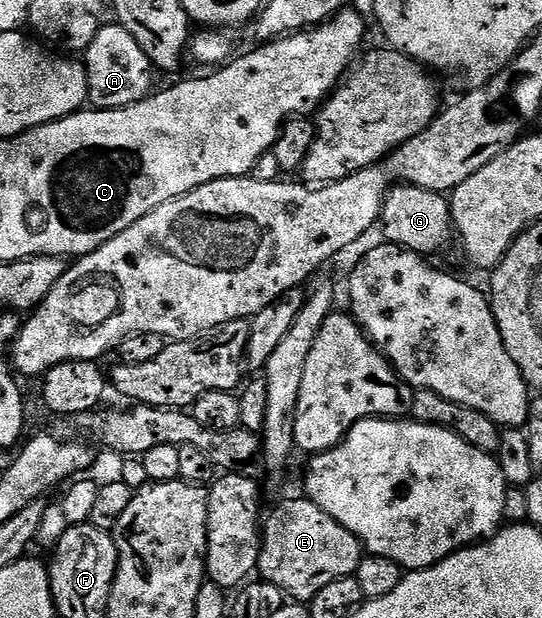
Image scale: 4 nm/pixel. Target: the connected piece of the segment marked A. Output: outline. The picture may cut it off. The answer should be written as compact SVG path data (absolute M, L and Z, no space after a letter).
M116 23L102 24L95 39L91 39L83 54L83 72L89 88L88 104L95 109L118 109L131 103L139 103L150 96L154 88L154 70L149 64L147 55L139 43L135 43L135 35L130 35L122 25Z

